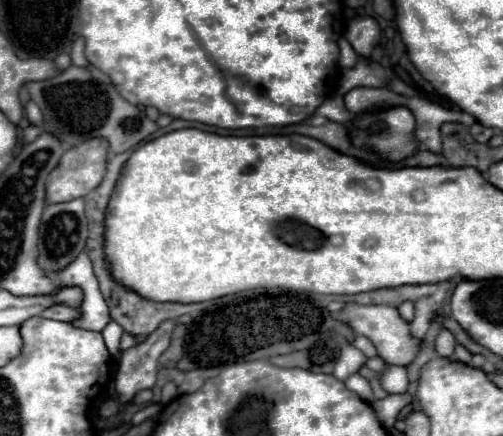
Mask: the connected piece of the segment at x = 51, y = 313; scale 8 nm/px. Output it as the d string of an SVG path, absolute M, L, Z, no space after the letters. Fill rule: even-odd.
M55 305L51 309L47 309L43 313L45 319L53 319L53 321L63 321L63 323L71 323L75 321L75 317L79 317L79 313L75 313L73 307L65 307L65 305Z

